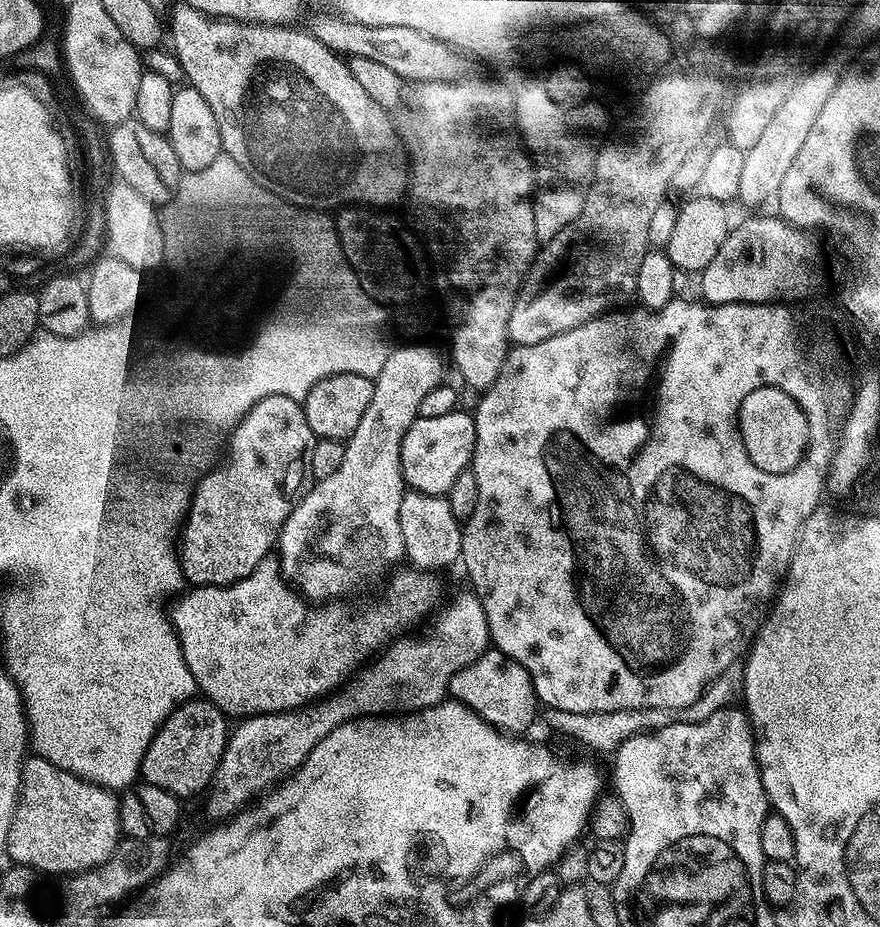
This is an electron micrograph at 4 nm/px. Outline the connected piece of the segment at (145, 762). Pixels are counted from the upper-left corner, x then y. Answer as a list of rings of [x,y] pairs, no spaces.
[[[203,698],[179,704],[156,729],[154,738],[140,763],[143,783],[162,786],[177,798],[196,796],[205,791],[215,776],[224,747],[228,744],[230,720]]]

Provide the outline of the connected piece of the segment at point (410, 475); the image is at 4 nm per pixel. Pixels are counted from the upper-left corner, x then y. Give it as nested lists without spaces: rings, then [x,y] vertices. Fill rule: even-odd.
[[[457,410],[441,414],[438,418],[420,416],[412,423],[410,430],[406,430],[406,438],[402,438],[400,469],[405,485],[413,492],[445,495],[450,486],[454,486],[454,478],[471,465],[475,441],[476,417],[471,411]]]

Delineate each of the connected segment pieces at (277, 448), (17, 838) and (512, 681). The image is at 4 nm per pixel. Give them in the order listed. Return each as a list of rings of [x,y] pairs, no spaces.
[[[264,394],[261,397],[227,437],[228,457],[204,473],[192,494],[192,505],[178,533],[180,568],[189,585],[225,588],[250,575],[254,566],[258,566],[258,562],[277,547],[282,526],[305,487],[308,455],[318,438],[306,422],[304,405],[292,396]]]
[[[29,755],[24,761],[20,779],[20,799],[16,802],[16,813],[10,822],[6,849],[6,855],[12,859],[9,861],[16,866],[34,868],[41,874],[75,874],[99,868],[115,857],[121,843],[120,804],[116,801],[116,796],[115,791],[103,788],[101,784],[91,784],[81,776],[75,776],[46,762],[41,756]]]
[[[494,646],[489,647],[488,651],[483,652],[474,662],[470,662],[470,666],[462,666],[462,670],[453,674],[448,683],[448,696],[460,704],[466,705],[470,711],[476,712],[485,723],[494,729],[499,729],[504,734],[524,734],[524,731],[535,720],[538,720],[538,701],[530,674],[526,674],[526,670],[522,666],[518,666],[518,662],[514,662],[514,658],[502,654]]]

